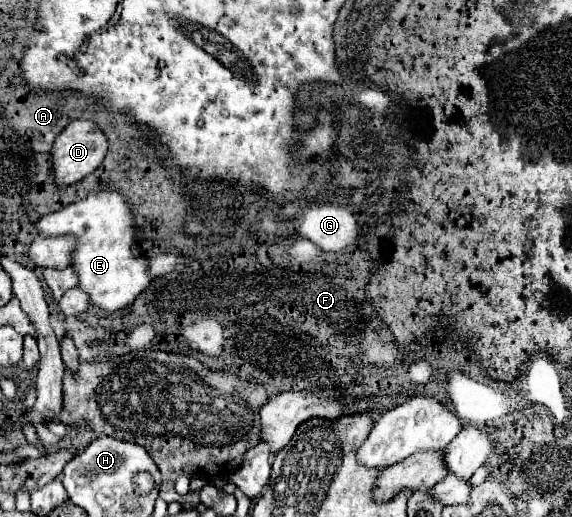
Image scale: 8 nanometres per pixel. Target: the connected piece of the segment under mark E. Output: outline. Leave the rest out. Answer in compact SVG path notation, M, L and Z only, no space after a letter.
M92 190L84 200L72 202L72 204L60 208L54 214L42 216L36 222L36 228L44 236L74 234L78 238L78 246L72 254L72 266L78 272L80 288L86 290L90 294L92 302L96 306L100 306L102 310L112 312L112 310L120 310L120 308L128 306L152 282L152 276L150 276L150 270L148 270L148 258L144 256L140 242L134 240L134 236L138 234L138 228L136 228L136 222L134 222L134 214L130 210L130 202L126 202L126 198L122 198L122 194L118 194L114 190Z

